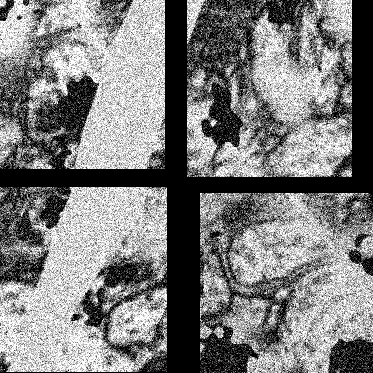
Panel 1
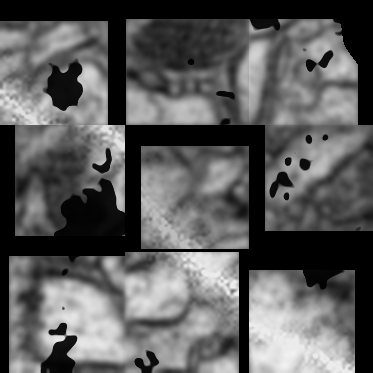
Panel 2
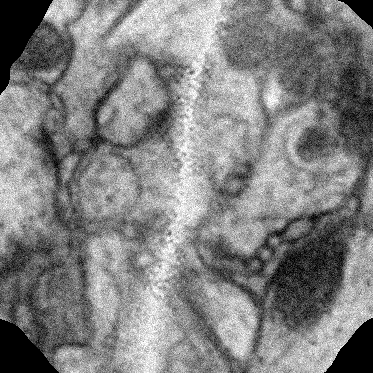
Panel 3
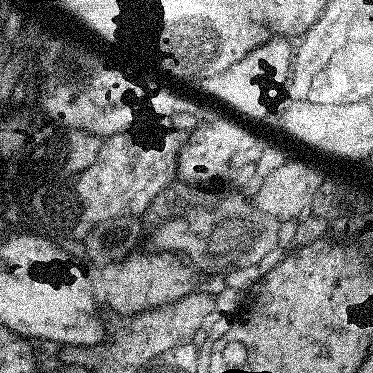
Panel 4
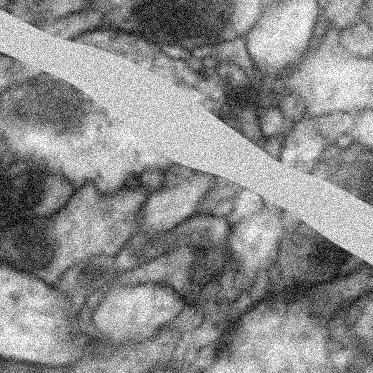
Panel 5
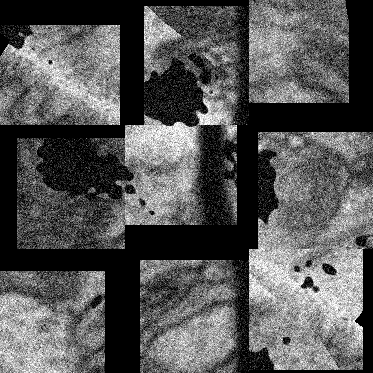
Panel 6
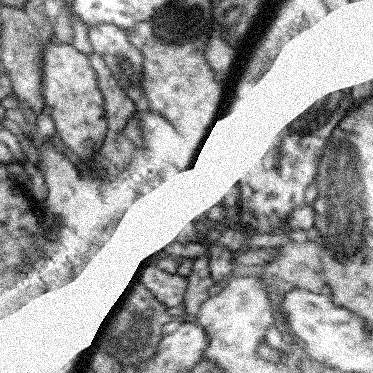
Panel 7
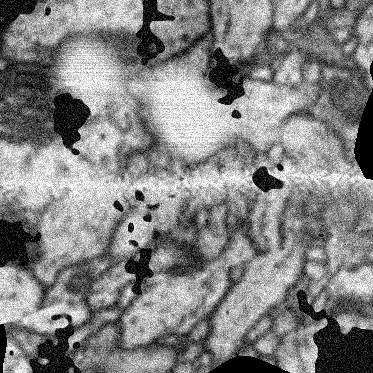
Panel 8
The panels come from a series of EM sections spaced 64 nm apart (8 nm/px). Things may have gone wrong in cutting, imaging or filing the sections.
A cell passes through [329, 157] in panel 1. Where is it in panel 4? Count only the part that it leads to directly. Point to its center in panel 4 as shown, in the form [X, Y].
[288, 189]

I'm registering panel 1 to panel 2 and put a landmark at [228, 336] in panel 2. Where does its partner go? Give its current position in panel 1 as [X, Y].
[268, 328]

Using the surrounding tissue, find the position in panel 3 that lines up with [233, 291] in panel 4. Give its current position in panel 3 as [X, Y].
[65, 149]

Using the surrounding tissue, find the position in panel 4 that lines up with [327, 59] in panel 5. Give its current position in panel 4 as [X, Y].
[302, 103]

